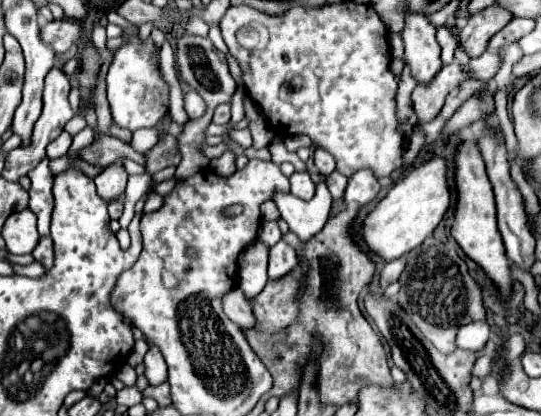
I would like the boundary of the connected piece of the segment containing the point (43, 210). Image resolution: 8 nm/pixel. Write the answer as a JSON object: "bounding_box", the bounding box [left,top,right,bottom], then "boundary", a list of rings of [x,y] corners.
{"bounding_box":[26,157,54,235],"boundary":[[[44,157],[32,171],[26,173],[30,179],[30,209],[38,217],[38,231],[40,235],[50,235],[50,219],[54,209],[54,197],[52,197],[52,183],[54,175],[50,171],[50,159]]]}

